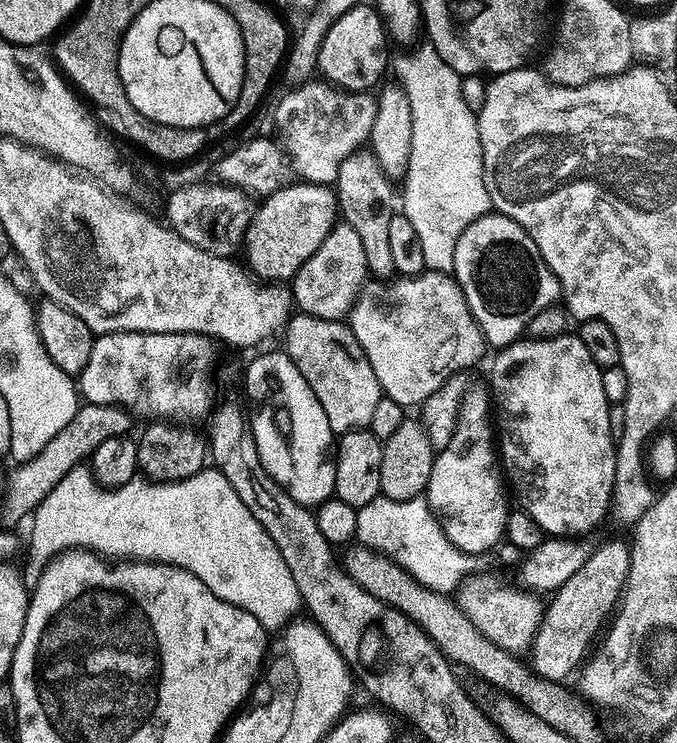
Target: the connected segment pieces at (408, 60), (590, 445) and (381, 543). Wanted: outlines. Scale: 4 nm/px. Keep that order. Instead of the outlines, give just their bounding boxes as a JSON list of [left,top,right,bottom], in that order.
[[396,42,493,273],[490,334,617,537],[355,495,477,593]]

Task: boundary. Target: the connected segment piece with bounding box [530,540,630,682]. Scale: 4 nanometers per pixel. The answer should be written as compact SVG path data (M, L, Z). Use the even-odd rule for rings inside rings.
M608 540L601 548L593 547L589 551L582 570L566 578L564 585L551 593L549 600L552 601L547 601L540 628L530 650L530 667L533 673L547 680L564 682L572 671L575 673L585 663L593 647L592 639L601 635L606 621L619 605L629 570L630 548L625 541L623 544L620 540Z

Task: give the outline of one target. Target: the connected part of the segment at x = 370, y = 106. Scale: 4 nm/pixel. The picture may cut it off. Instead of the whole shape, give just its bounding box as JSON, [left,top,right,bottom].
[276,82,376,185]

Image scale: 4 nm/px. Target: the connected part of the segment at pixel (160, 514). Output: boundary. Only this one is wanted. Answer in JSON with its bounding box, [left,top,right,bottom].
[22,466,302,630]

